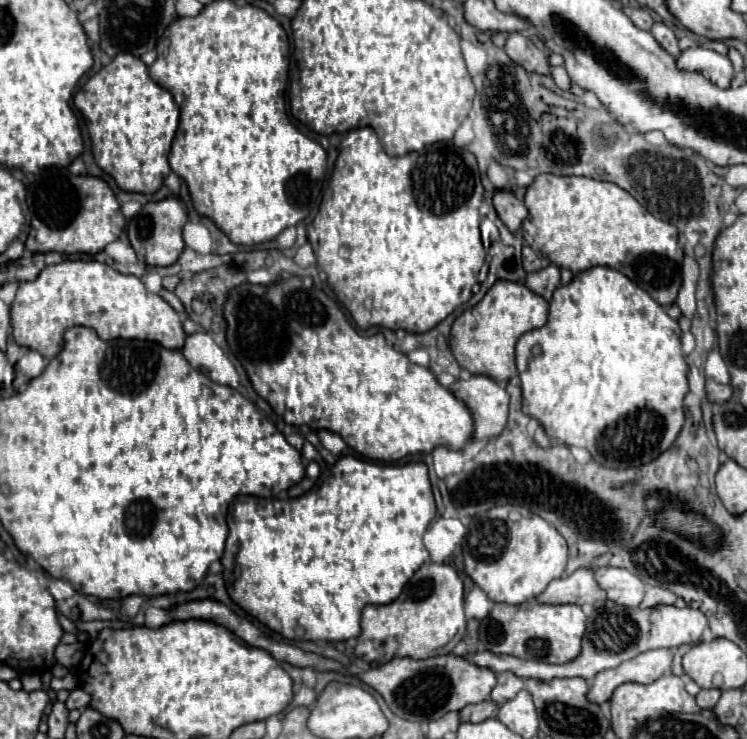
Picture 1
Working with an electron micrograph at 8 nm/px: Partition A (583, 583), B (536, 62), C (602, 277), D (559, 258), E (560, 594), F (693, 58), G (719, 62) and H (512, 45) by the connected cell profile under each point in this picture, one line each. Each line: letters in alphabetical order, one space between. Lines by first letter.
A E
B H
C
D
F G

